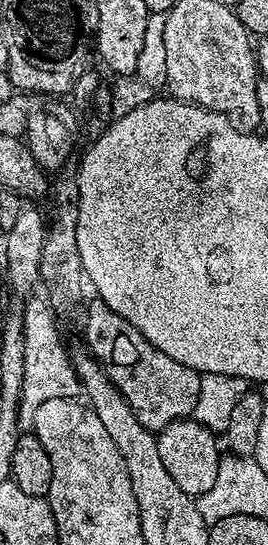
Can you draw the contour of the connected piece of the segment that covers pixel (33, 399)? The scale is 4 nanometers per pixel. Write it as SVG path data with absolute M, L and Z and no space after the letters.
M44 298L33 299L23 308L25 327L26 369L23 371L23 385L20 410L31 413L55 397L76 399L82 394L77 370L73 367L70 352L65 352L61 335L57 332L58 316Z

